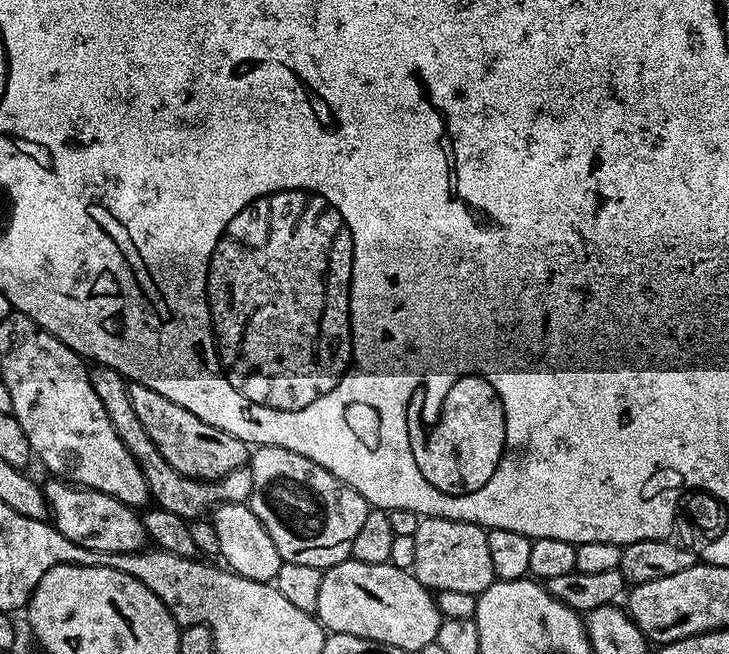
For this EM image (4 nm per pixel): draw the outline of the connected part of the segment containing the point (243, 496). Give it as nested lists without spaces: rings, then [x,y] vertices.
[[[96,364],[88,373],[88,381],[94,394],[98,394],[98,402],[102,402],[118,438],[122,438],[126,450],[130,450],[130,454],[139,462],[142,474],[146,478],[148,495],[159,507],[170,510],[170,514],[183,516],[191,522],[211,513],[217,504],[243,504],[247,501],[252,489],[252,471],[248,467],[230,470],[221,480],[195,480],[178,474],[178,470],[174,470],[174,466],[170,466],[166,458],[158,454],[146,430],[142,430],[142,422],[138,422],[138,417],[130,407],[125,377],[121,376],[118,370],[107,368],[104,364]]]

